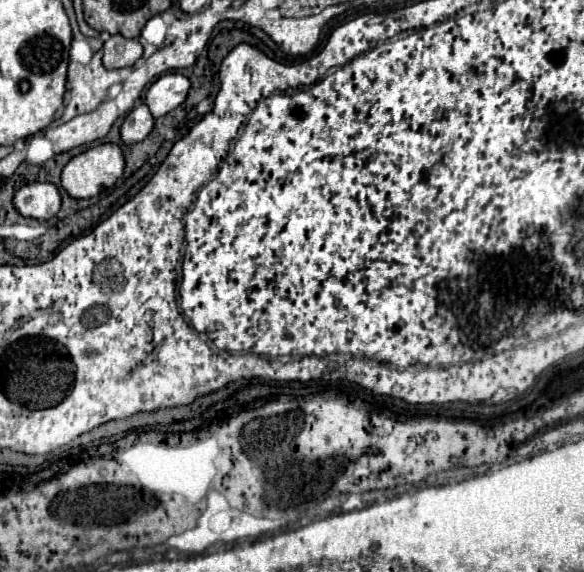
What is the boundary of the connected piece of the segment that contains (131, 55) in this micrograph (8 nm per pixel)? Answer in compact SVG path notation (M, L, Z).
M121 34L111 36L103 44L103 66L105 68L127 68L133 66L143 54L141 44L133 38L125 38Z

